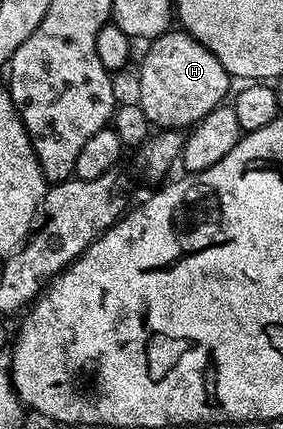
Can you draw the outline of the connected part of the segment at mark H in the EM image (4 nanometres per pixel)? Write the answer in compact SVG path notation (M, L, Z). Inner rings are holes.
M172 28L166 34L160 34L148 46L151 47L139 66L137 101L152 127L182 131L201 121L209 112L213 112L213 108L224 105L226 98L223 97L227 89L228 94L232 89L233 79L221 60L217 60L217 56L213 56L205 44L182 28Z

